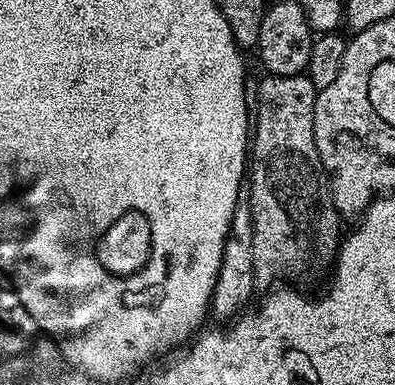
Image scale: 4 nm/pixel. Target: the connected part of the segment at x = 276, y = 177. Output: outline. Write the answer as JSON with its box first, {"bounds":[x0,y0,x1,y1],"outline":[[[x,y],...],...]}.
{"bounds":[246,74,342,288],"outline":[[[304,74],[294,76],[264,76],[257,88],[254,90],[254,102],[260,107],[254,110],[254,129],[250,134],[250,173],[246,178],[246,197],[252,209],[252,227],[254,228],[254,272],[256,273],[256,284],[260,288],[268,288],[273,285],[275,278],[304,278],[307,274],[316,274],[319,270],[327,271],[333,265],[336,251],[342,241],[342,229],[340,230],[341,215],[338,213],[336,203],[332,200],[332,191],[328,185],[328,179],[324,172],[324,165],[320,162],[318,148],[314,140],[314,104],[317,96],[316,85]]]}

